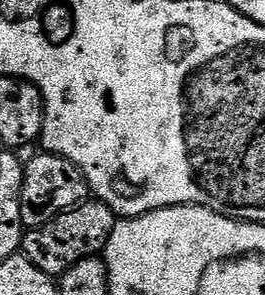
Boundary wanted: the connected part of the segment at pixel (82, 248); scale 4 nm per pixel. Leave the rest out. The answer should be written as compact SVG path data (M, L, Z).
M91 197L78 207L71 207L68 211L61 212L48 223L24 230L21 251L27 260L37 265L37 269L41 269L46 275L58 277L64 275L73 265L77 265L77 261L106 252L107 242L116 222L115 211L109 209L109 205Z

